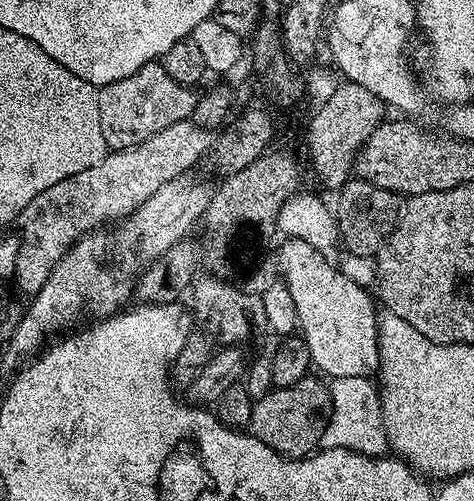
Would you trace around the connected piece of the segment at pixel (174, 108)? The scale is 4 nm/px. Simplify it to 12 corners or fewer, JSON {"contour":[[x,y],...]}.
{"contour":[[160,61],[96,92],[102,137],[130,149],[191,119],[198,98]]}

